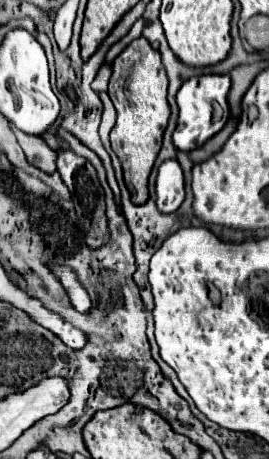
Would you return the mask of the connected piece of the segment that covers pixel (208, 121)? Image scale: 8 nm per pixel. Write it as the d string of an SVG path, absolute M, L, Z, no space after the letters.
M206 74L206 76L196 76L190 78L176 94L176 102L180 108L180 118L178 118L178 128L174 132L174 144L178 150L190 152L198 146L202 146L206 140L210 140L216 132L222 130L224 120L220 124L214 124L214 108L212 102L226 102L230 90L230 76L228 74Z

